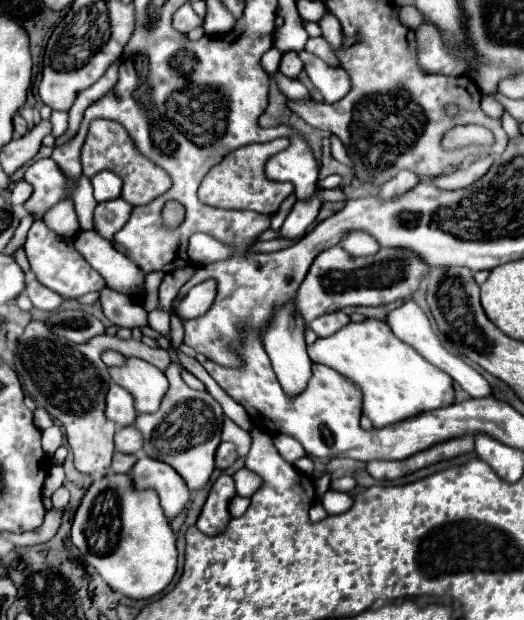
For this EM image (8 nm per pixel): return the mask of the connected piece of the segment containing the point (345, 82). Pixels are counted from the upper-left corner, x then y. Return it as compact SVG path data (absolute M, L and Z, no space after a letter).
M300 52L300 60L304 62L304 70L310 76L312 84L322 92L324 102L336 102L350 90L348 74L342 68L330 68L318 56Z

